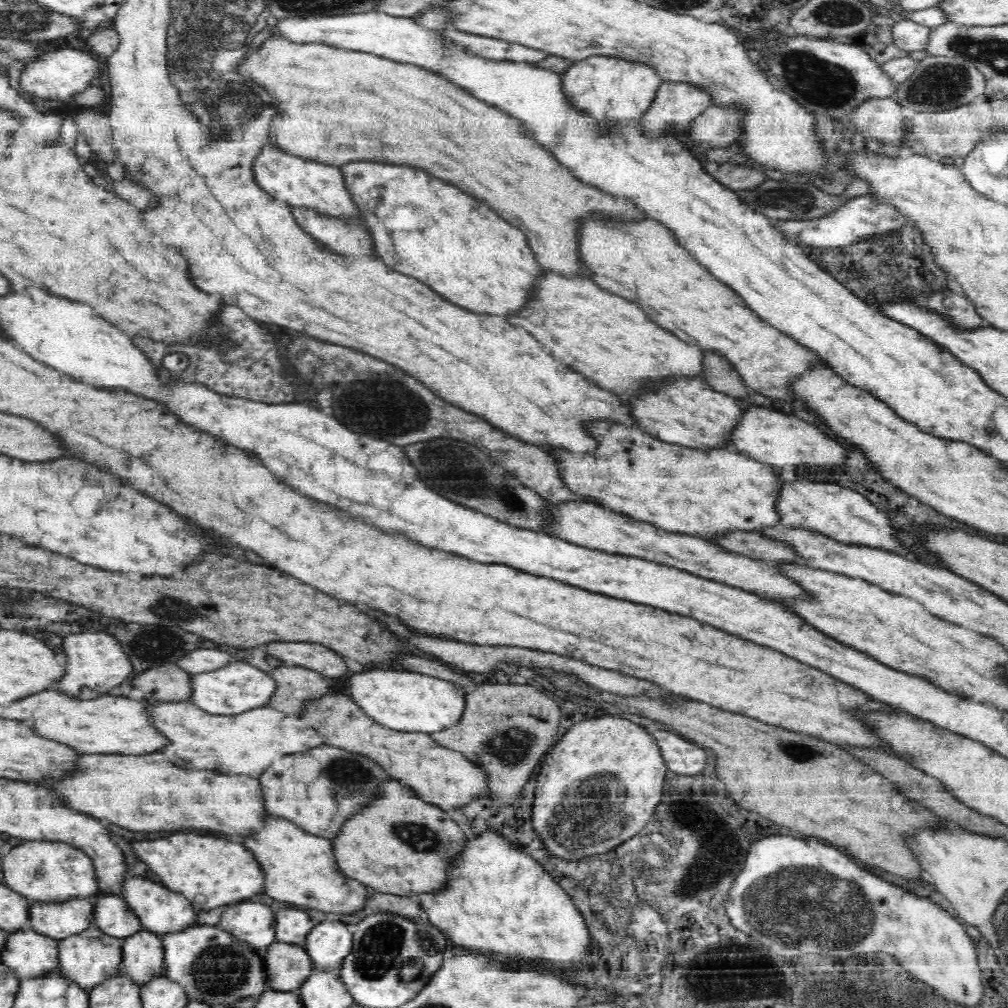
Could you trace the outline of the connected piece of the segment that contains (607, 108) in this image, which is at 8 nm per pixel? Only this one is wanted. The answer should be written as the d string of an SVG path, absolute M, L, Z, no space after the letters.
M594 55L575 61L563 73L564 89L568 93L571 102L581 110L585 110L593 118L600 119L602 125L611 125L622 119L639 118L644 116L646 110L653 105L657 90L664 84L664 79L660 78L656 71L645 64L636 64L630 59L618 58L617 55Z

